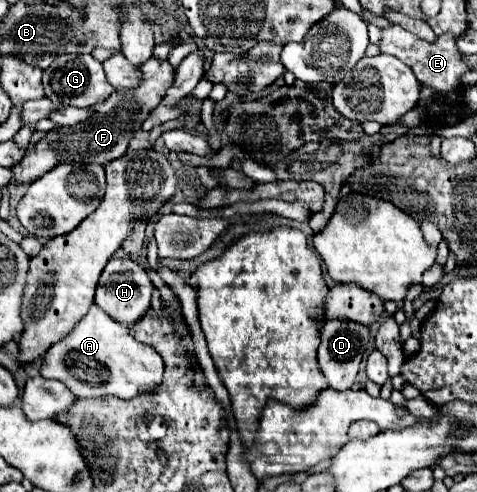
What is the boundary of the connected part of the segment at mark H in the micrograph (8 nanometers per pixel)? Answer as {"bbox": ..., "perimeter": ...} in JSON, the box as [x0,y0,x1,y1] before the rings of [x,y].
{"bbox":[95,257,153,325],"perimeter":[[[113,257],[97,283],[97,293],[95,293],[95,303],[113,319],[117,319],[117,323],[125,323],[125,325],[133,325],[135,321],[139,321],[147,309],[151,307],[151,295],[153,295],[153,283],[149,279],[149,275],[143,271],[141,265],[127,261],[127,259],[117,259]]]}

